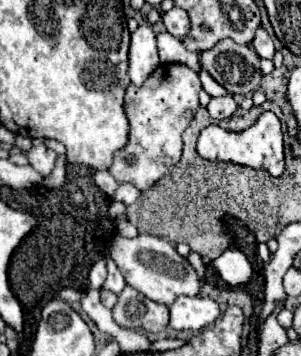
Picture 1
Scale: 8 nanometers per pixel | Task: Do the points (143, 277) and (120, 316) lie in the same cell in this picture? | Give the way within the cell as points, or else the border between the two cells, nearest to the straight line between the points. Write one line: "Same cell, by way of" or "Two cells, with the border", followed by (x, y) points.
Two cells, with the border (127, 285), (138, 290), (140, 294), (144, 294), (146, 298), (169, 307)

